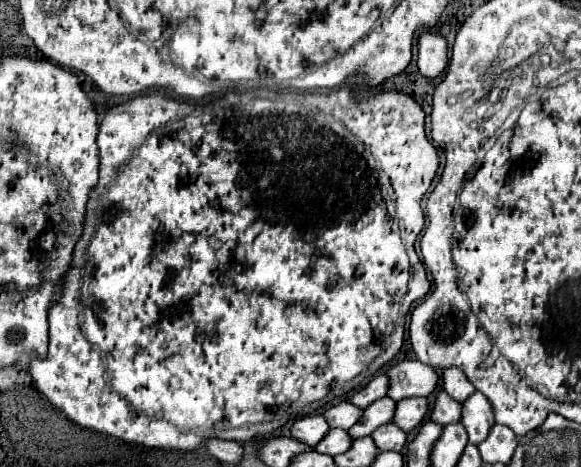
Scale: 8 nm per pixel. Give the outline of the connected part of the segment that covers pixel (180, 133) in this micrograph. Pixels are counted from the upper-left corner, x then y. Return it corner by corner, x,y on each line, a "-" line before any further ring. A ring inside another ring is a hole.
341,88
341,90
335,90
335,92
330,92
330,94
329,94
329,95
327,95
327,94
325,94
325,95
322,95
322,94
319,94
319,93
300,93
300,94
297,94
297,92
291,92
291,94
289,94
289,92
287,92
287,94
279,94
279,92
269,92
269,90
263,90
263,92
245,92
245,94
237,94
237,92
229,92
229,94
227,94
227,96
223,96
223,98
215,98
215,100
211,100
211,102
201,102
201,104
189,104
189,102
175,102
175,100
169,100
169,98
165,98
165,96
161,96
161,94
149,94
149,96
139,96
139,98
135,98
135,100
129,100
129,102
125,102
125,104
119,104
119,106
113,106
113,108
111,108
111,110
109,110
109,112
107,112
107,114
105,114
105,118
103,118
103,122
101,122
101,130
99,130
99,136
97,136
97,146
99,146
99,154
101,154
101,172
99,172
99,174
101,174
101,178
99,178
99,186
97,186
97,188
95,188
95,190
93,190
93,192
91,192
91,196
89,196
89,204
87,204
87,218
89,218
89,220
91,220
91,222
95,222
95,234
93,234
93,240
91,240
91,244
89,244
89,262
87,262
87,270
85,270
85,274
73,274
73,272
75,272
75,270
73,270
73,259
72,259
72,264
71,264
71,268
70,268
70,269
69,269
69,271
68,271
68,272
67,272
67,274
66,274
66,276
65,276
65,277
64,277
64,279
63,279
63,300
61,300
61,302
59,302
59,304
53,304
53,306
51,306
51,310
49,310
49,328
51,328
51,330
49,330
49,356
47,356
47,358
45,358
45,360
39,360
39,358
35,358
35,360
33,360
33,362
31,362
31,376
33,376
33,380
35,380
35,384
37,384
37,388
39,388
39,390
41,390
41,392
43,392
43,394
45,394
45,396
47,396
47,398
49,398
49,402
51,402
51,404
53,404
53,406
57,406
57,408
59,408
59,410
63,410
63,412
65,412
65,414
67,414
67,416
69,416
69,418
71,418
71,420
73,420
73,422
77,422
77,424
81,424
81,426
83,426
83,428
91,428
91,430
97,430
97,432
103,432
103,434
109,434
109,436
115,436
115,438
121,438
121,440
127,440
127,442
137,442
137,444
143,444
143,446
149,446
149,448
179,448
179,450
193,450
193,448
197,448
197,446
199,446
199,444
201,444
201,442
203,442
203,440
205,440
205,438
227,438
227,440
239,440
239,442
243,442
243,440
253,440
253,438
259,438
259,436
265,436
265,434
269,434
269,432
273,432
273,430
277,430
277,428
279,428
279,426
281,426
281,424
283,424
283,422
287,422
287,420
291,420
291,418
295,418
295,416
303,416
303,414
305,414
305,412
309,412
309,410
307,410
307,408
303,408
303,406
307,406
307,404
311,404
311,402
317,402
317,400
321,400
321,398
325,398
325,400
327,400
327,396
331,396
331,390
333,390
333,388
335,388
335,386
337,386
337,384
341,384
341,386
343,386
343,384
347,384
347,382
349,382
349,380
353,380
353,378
355,378
355,376
359,376
359,374
363,374
363,372
365,372
365,370
367,370
367,366
369,366
369,364
371,364
371,360
373,360
373,358
375,358
375,356
377,356
377,357
376,357
376,358
375,358
375,359
374,359
374,360
375,360
375,373
376,373
376,372
377,372
377,370
378,370
378,369
380,369
380,368
381,368
381,367
382,367
382,366
384,366
384,365
385,365
385,364
387,364
387,362
389,362
389,361
390,361
390,360
391,360
391,359
393,359
393,356
395,356
395,354
397,354
397,352
399,352
399,348
401,348
401,347
402,347
402,344
403,344
403,341
404,341
404,322
405,322
405,319
406,319
406,314
407,314
407,313
408,313
408,312
409,312
409,310
410,310
410,307
411,307
411,304
413,304
413,302
417,302
417,300
421,300
421,298
423,298
423,296
425,296
425,294
427,294
427,292
429,292
429,288
431,288
431,284
429,284
429,280
427,280
427,272
425,272
425,266
423,266
423,264
421,264
421,260
420,260
420,258
419,258
419,256
418,256
418,255
417,255
417,254
416,254
416,252
415,252
415,249
414,249
414,242
415,242
415,238
417,238
417,236
419,236
419,232
421,232
421,230
423,230
423,224
425,224
425,214
423,214
423,208
421,208
421,200
423,200
423,196
425,196
425,194
427,194
427,190
429,190
429,186
431,186
431,182
433,182
433,178
435,178
435,174
437,174
437,168
439,168
439,156
437,156
437,150
435,150
435,146
433,146
433,144
431,144
431,142
429,142
429,140
427,140
427,136
425,136
425,114
423,114
423,110
421,110
421,106
419,106
419,104
417,104
417,102
415,102
415,100
413,100
413,98
411,98
411,96
405,96
405,94
399,94
399,92
381,92
381,94
379,94
379,96
377,96
377,98
363,98
363,100
361,100
361,98
359,98
359,96
357,96
357,92
355,92
355,90
353,90
353,88
-
317,108
327,108
327,112
331,112
331,116
333,116
333,118
331,118
331,116
323,116
323,112
319,112
319,110
317,110
-
383,201
384,201
384,202
385,202
385,203
386,203
386,204
389,204
389,212
391,212
391,214
393,214
393,216
399,216
399,224
397,224
397,220
395,220
395,218
393,218
393,216
389,216
389,214
387,214
387,210
385,210
385,204
383,204
-
307,230
315,230
315,240
313,240
313,242
315,242
315,254
311,254
311,256
309,256
309,252
305,252
305,248
307,248
307,244
309,244
309,240
307,240
307,238
305,238
305,234
307,234
-
87,292
89,292
89,294
91,294
91,296
93,296
93,300
95,300
95,304
87,304

